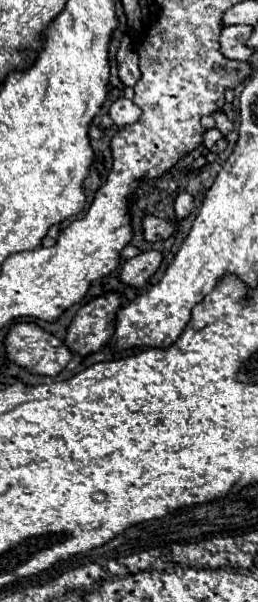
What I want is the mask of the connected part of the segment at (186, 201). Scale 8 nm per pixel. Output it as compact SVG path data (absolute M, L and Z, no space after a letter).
M182 191L182 193L176 197L176 215L178 215L178 217L186 217L186 215L192 211L192 207L194 207L192 195L186 193L186 191Z

